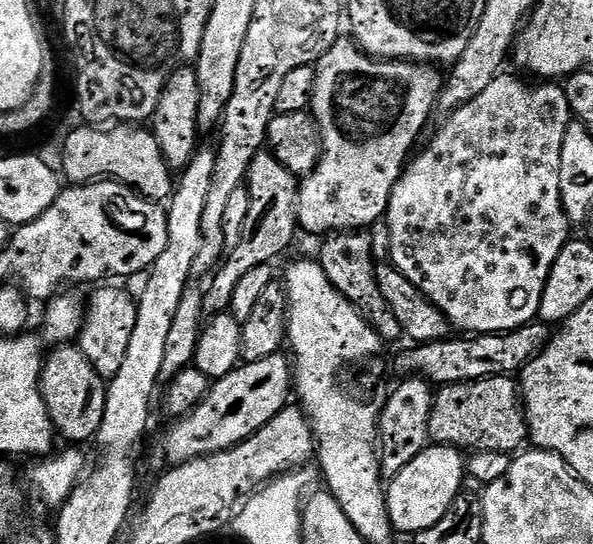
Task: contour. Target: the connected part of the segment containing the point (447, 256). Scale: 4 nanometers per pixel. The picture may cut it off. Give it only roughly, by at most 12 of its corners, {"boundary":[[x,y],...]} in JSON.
{"boundary":[[557,82],[406,163],[388,259],[454,329],[538,319],[571,225]]}

